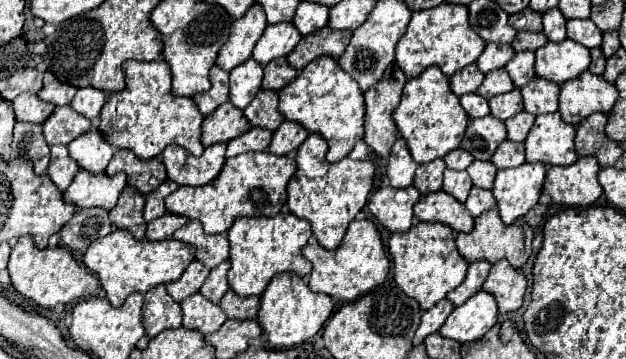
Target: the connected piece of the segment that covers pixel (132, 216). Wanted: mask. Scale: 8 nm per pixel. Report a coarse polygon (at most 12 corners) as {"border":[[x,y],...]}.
{"border":[[127,186],[109,218],[143,240],[145,196]]}

